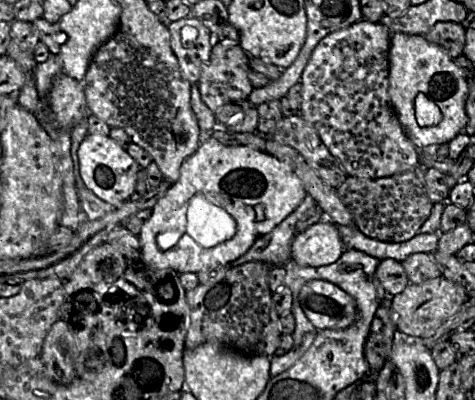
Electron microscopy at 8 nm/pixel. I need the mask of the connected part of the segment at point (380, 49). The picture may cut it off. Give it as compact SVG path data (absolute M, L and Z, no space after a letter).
M362 19L345 29L335 31L324 37L315 47L312 55L310 56L309 62L302 73L300 80L302 83L302 103L300 106L300 115L316 129L330 153L342 164L343 168L347 172L347 176L378 179L401 174L419 165L419 150L414 146L400 125L388 97L391 35L392 33L384 23L372 23L368 20Z

